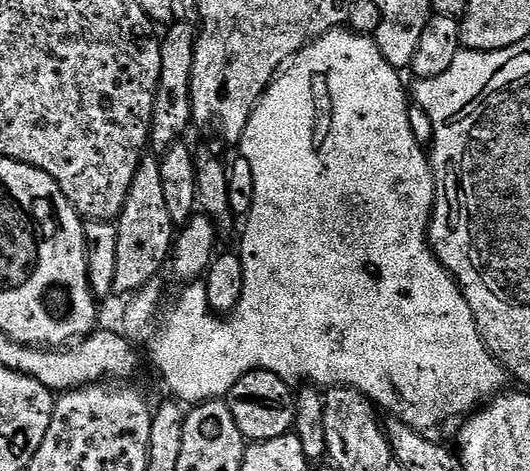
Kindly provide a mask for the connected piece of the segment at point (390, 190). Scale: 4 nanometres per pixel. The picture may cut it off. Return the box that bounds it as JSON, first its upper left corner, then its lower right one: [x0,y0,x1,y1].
[125,28,508,432]

